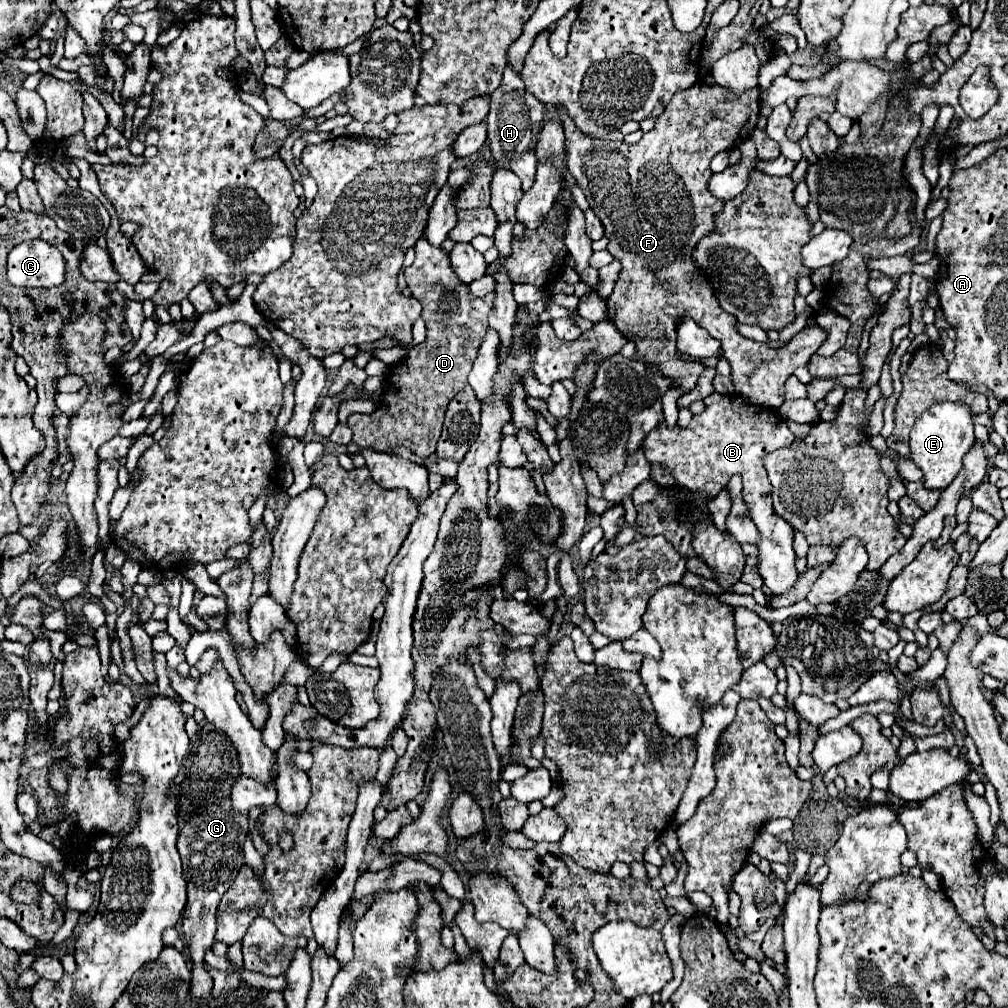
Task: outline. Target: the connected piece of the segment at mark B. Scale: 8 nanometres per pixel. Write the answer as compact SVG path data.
M713 393L705 397L705 411L701 415L693 415L685 429L679 425L667 427L663 421L645 437L643 443L649 463L663 465L675 475L677 483L683 483L683 487L691 491L699 491L699 495L707 495L709 501L727 489L727 483L733 475L743 477L743 503L747 505L749 517L759 531L759 543L755 545L759 549L757 567L773 595L789 591L797 581L797 557L791 547L793 527L773 511L771 483L763 467L763 457L775 449L789 447L793 441L795 437L789 431L785 417L781 417L775 409L743 403L743 399L739 399L735 393Z

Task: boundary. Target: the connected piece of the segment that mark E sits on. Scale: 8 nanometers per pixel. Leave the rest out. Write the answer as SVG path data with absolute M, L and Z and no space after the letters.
M935 403L923 415L917 419L911 439L909 439L909 451L913 463L923 471L923 487L929 489L943 489L955 475L959 473L963 455L971 449L975 443L973 433L973 415L969 413L969 407L963 403Z

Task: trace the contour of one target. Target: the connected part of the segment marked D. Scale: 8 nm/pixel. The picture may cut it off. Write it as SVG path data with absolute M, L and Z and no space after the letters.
M419 239L415 245L417 259L405 269L407 287L423 305L423 321L427 325L427 337L421 345L411 345L409 351L389 367L383 375L383 391L377 399L371 415L353 413L349 417L349 429L353 431L353 443L375 451L385 451L395 445L409 447L421 459L435 453L437 439L441 435L443 417L449 401L467 387L467 375L471 363L487 331L487 315L493 307L493 293L477 299L471 295L449 265L449 253L433 247L427 239Z

